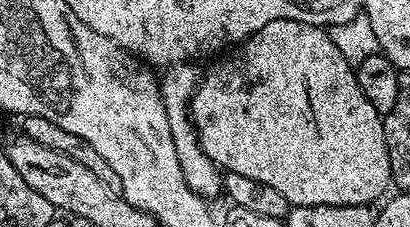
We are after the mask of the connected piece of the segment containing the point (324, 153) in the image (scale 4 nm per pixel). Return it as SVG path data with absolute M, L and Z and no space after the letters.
M270 20L263 28L258 28L249 38L221 53L220 58L207 71L203 71L201 80L192 93L190 113L192 124L196 127L196 135L200 141L202 152L210 156L210 160L224 172L238 172L241 176L250 176L250 180L262 180L262 184L270 184L277 192L282 192L292 206L309 206L310 204L330 204L345 206L346 204L375 203L375 198L385 197L384 189L392 182L390 172L390 156L384 139L384 120L381 114L362 96L362 88L358 88L356 71L353 63L338 52L331 33L325 27L306 24L302 20Z

